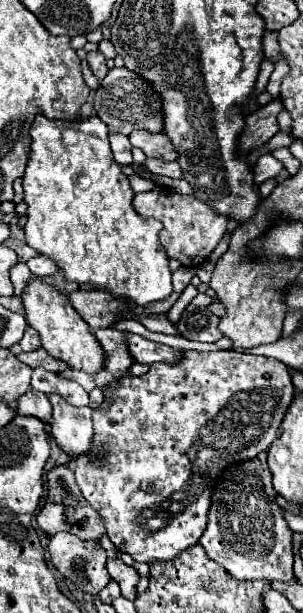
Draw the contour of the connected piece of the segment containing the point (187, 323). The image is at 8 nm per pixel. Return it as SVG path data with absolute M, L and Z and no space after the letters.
M189 304L177 324L177 330L187 340L217 342L219 338L223 338L217 326L219 326L219 318L209 308L197 308Z

